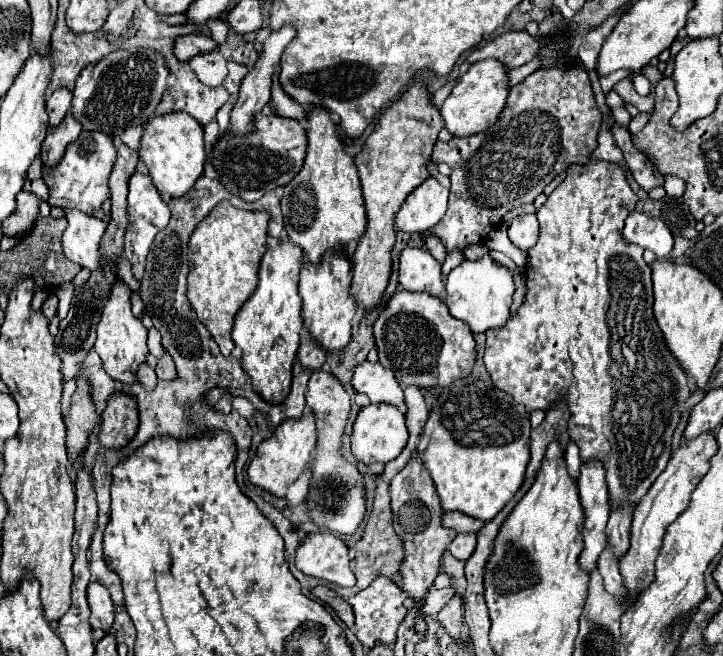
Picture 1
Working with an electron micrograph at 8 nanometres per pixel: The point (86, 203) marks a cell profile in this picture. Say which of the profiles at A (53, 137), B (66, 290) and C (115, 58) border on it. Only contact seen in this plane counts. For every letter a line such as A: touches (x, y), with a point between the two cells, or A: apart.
A: touches (64, 151)
B: apart
C: touches (97, 130)

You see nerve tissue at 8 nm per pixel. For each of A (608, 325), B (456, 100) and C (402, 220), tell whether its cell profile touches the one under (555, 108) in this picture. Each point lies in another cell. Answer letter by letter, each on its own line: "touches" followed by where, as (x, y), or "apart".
A: touches (576, 163)
B: touches (490, 126)
C: touches (441, 217)

